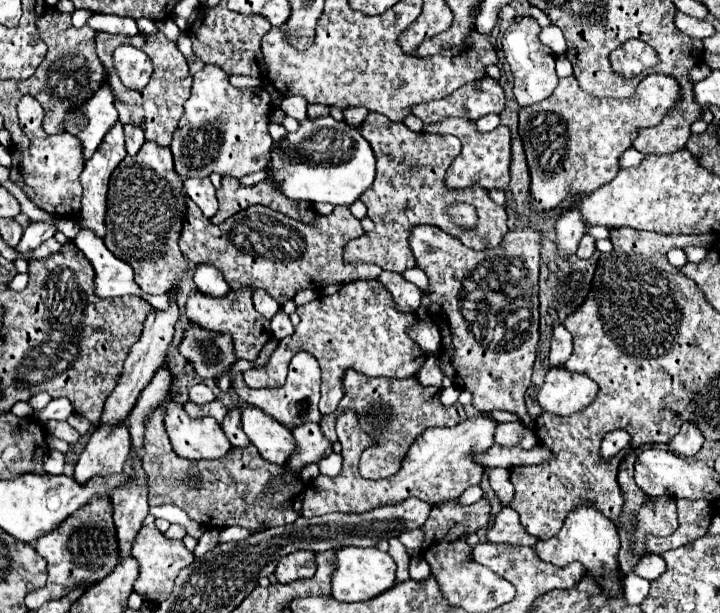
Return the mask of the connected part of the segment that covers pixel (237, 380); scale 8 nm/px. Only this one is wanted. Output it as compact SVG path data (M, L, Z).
M298 352L288 368L288 380L282 388L248 388L242 380L242 374L232 376L232 386L234 392L248 404L258 406L260 410L264 410L266 414L274 416L276 420L280 420L280 424L284 424L286 428L296 428L300 424L306 422L320 422L322 414L318 410L318 402L320 402L320 366L318 360L314 356L308 356L308 352Z

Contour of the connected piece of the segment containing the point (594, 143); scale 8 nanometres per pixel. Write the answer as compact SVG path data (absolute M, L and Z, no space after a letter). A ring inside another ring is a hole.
M666 74L646 76L632 100L594 98L578 86L574 76L560 78L552 96L520 110L518 132L532 176L532 208L556 208L566 198L590 194L616 178L618 160L632 146L636 130L658 124L676 98L678 82Z

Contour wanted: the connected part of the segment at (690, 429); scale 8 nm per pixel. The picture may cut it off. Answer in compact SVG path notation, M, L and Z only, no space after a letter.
M684 422L680 432L670 440L670 448L682 456L694 456L704 444L704 436L700 428L692 422Z

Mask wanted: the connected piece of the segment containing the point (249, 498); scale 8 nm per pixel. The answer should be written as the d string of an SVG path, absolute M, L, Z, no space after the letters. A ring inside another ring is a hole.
M158 408L146 426L146 442L144 442L144 456L142 466L146 476L150 478L150 506L174 504L188 512L188 516L206 528L224 528L224 526L244 526L250 530L260 528L262 524L268 526L282 526L294 522L302 510L304 500L304 482L284 478L286 486L282 490L272 492L268 490L268 480L284 472L282 466L276 466L260 456L254 444L246 448L230 448L222 458L208 460L208 462L194 462L180 458L174 454L170 440L164 430L164 408ZM186 474L196 474L202 478L200 488L186 488L180 480Z

